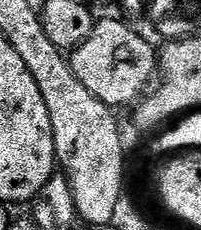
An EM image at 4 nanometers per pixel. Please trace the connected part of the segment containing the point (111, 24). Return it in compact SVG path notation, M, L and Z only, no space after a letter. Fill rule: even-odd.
M100 18L91 36L71 51L72 71L83 85L107 106L133 105L142 98L155 79L159 57L156 48L130 25L116 18Z

